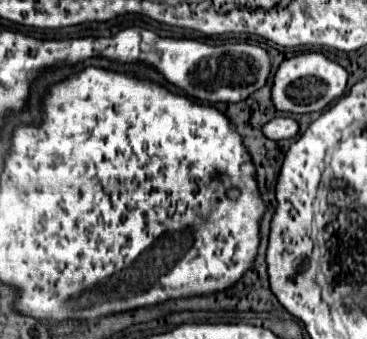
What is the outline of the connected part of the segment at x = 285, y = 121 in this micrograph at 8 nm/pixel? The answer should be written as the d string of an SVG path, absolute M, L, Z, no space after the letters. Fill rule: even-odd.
M280 116L270 120L264 126L264 134L270 140L284 140L284 138L294 138L298 134L298 122L288 116Z

